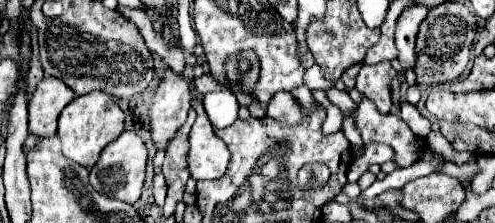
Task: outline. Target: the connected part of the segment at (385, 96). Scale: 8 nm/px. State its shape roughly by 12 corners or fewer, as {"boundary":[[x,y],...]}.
{"boundary":[[390,61],[362,65],[356,89],[380,113],[392,111]]}

